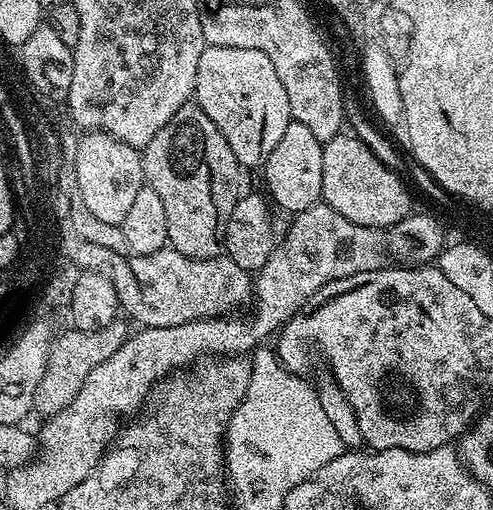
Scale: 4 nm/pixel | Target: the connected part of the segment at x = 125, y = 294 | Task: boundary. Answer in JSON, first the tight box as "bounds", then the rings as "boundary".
{"bounds":[114,246,253,328],"boundary":[[[168,246],[153,254],[132,254],[131,262],[131,270],[141,270],[139,274],[149,272],[145,284],[151,282],[151,286],[137,286],[137,278],[129,274],[125,280],[119,280],[114,297],[118,307],[122,311],[124,308],[136,320],[136,325],[144,328],[181,326],[185,322],[208,320],[211,316],[228,317],[246,309],[253,300],[252,277],[225,254],[208,260],[194,260]]]}

